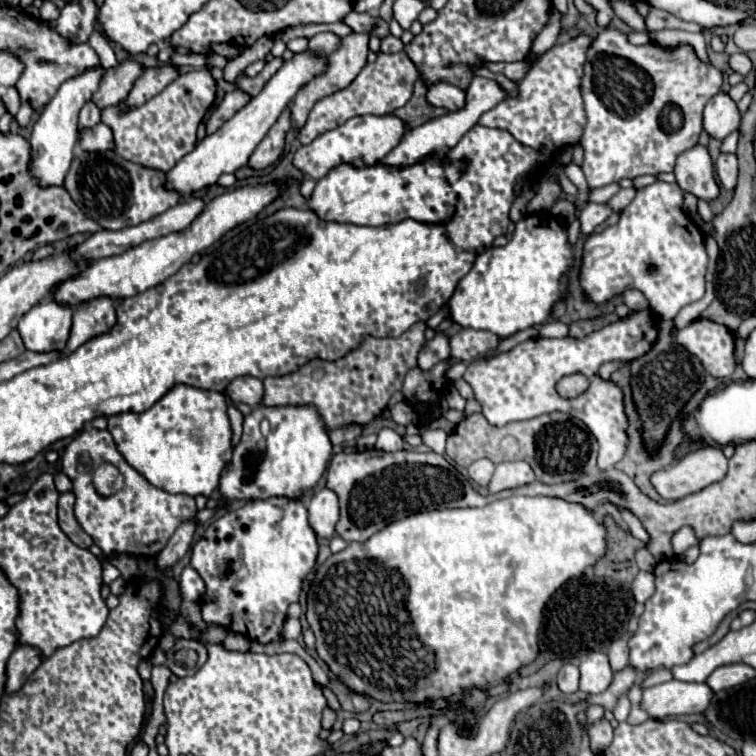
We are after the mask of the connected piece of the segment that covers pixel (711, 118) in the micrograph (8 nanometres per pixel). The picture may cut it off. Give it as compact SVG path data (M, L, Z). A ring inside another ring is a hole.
M720 92L706 104L702 126L716 140L724 140L730 132L738 130L740 112L728 94Z

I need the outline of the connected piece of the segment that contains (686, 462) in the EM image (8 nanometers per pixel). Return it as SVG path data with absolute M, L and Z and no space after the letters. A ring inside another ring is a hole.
M700 448L686 454L674 466L654 472L650 482L664 500L680 500L720 482L728 470L726 466L728 460L720 448Z

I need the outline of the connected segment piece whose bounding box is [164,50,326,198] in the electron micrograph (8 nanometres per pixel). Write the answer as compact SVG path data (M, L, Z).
M308 50L296 54L292 60L286 60L284 66L270 78L270 82L264 86L264 90L252 98L234 118L224 122L220 130L214 134L208 134L190 154L186 154L172 170L166 172L164 188L178 192L182 198L192 196L196 190L206 190L208 186L216 184L220 174L234 174L238 168L248 164L248 158L256 150L256 146L262 142L270 126L276 122L280 112L290 104L290 100L296 96L298 88L324 72L326 58L324 56L310 56Z

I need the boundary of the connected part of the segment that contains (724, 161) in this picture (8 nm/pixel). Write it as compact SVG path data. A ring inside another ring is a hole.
M720 154L716 160L716 174L722 188L734 188L738 178L738 158L736 154Z

